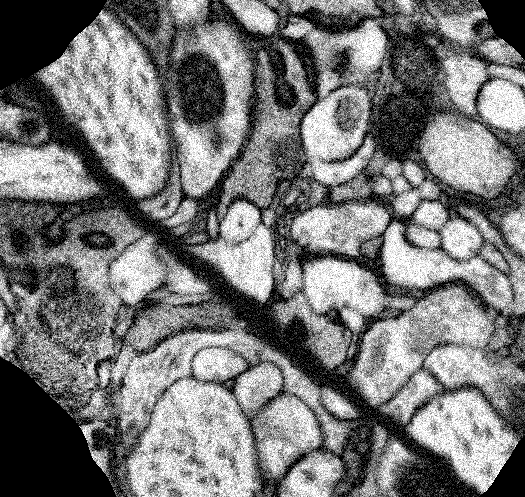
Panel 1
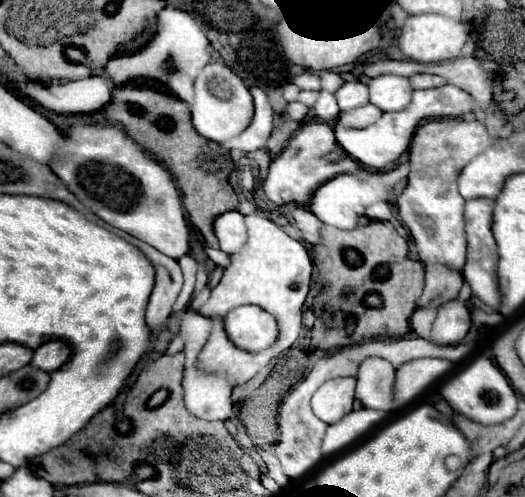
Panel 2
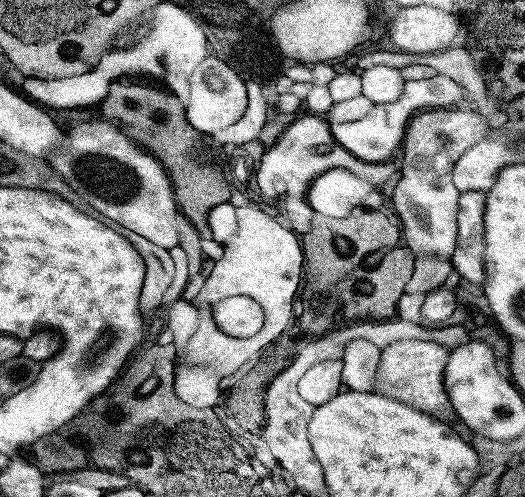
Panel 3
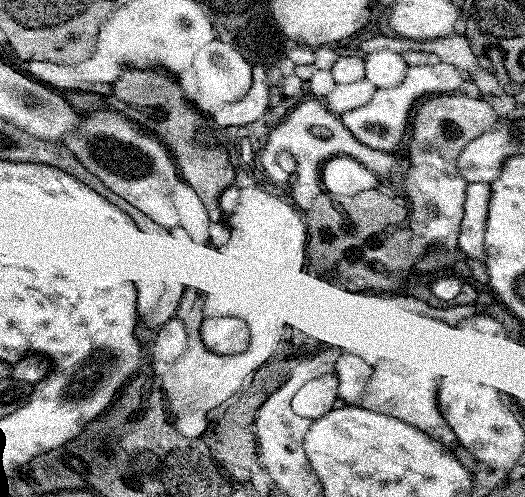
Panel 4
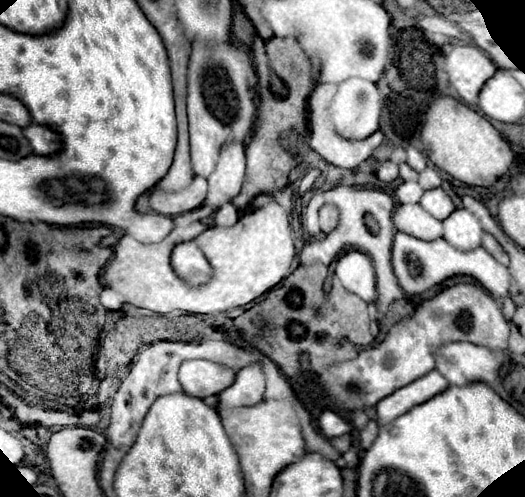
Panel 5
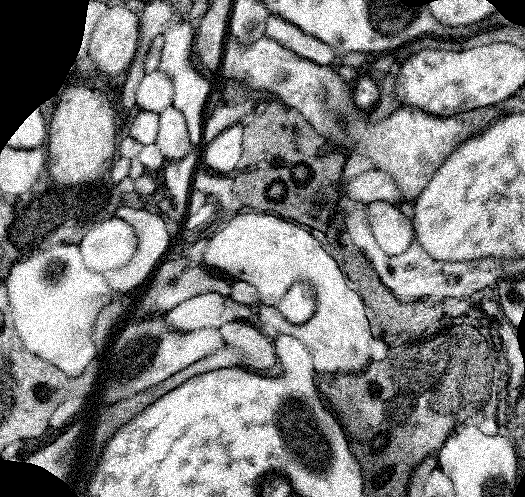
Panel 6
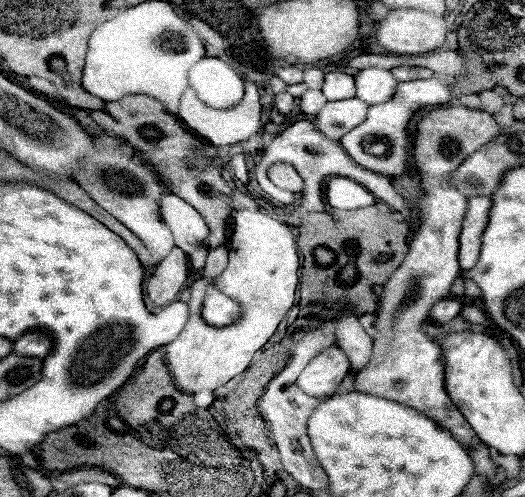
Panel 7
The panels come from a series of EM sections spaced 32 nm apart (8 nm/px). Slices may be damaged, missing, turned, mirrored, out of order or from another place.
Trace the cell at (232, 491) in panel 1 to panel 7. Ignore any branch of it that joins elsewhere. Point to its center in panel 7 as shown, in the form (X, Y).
(387, 464)

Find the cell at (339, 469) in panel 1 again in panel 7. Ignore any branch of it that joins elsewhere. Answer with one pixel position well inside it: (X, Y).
(479, 381)

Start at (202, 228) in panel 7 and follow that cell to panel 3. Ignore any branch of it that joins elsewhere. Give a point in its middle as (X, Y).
(190, 240)

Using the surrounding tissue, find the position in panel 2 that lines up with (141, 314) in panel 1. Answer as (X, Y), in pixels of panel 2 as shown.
(245, 417)

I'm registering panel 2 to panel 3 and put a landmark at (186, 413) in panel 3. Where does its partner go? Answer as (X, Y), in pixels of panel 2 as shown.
(196, 426)

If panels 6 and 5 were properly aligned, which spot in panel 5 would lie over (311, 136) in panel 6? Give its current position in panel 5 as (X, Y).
(324, 357)

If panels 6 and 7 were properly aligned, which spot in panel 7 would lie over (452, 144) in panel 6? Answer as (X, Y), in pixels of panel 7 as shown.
(422, 406)

